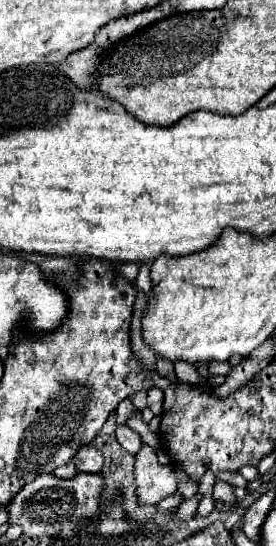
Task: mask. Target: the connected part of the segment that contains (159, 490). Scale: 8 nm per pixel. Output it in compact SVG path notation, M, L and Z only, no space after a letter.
M142 446L134 456L134 482L138 506L154 506L178 488L176 474L170 466L158 464L156 452L150 446Z

